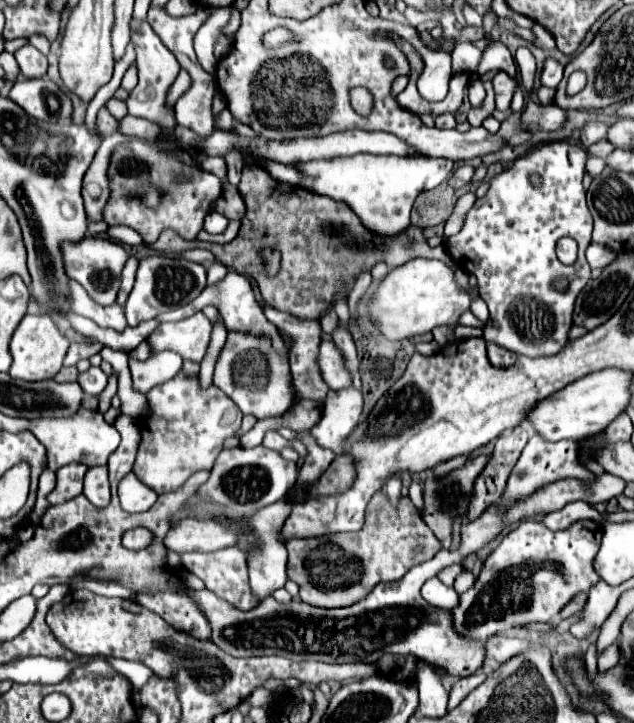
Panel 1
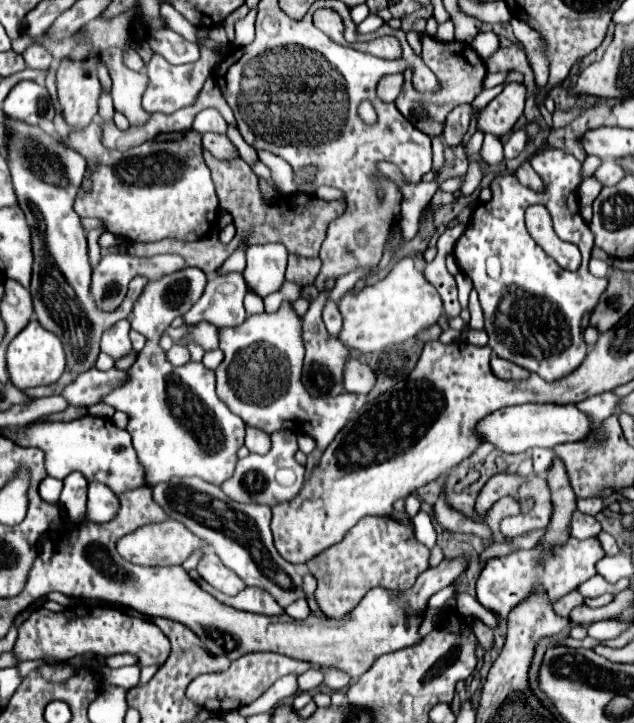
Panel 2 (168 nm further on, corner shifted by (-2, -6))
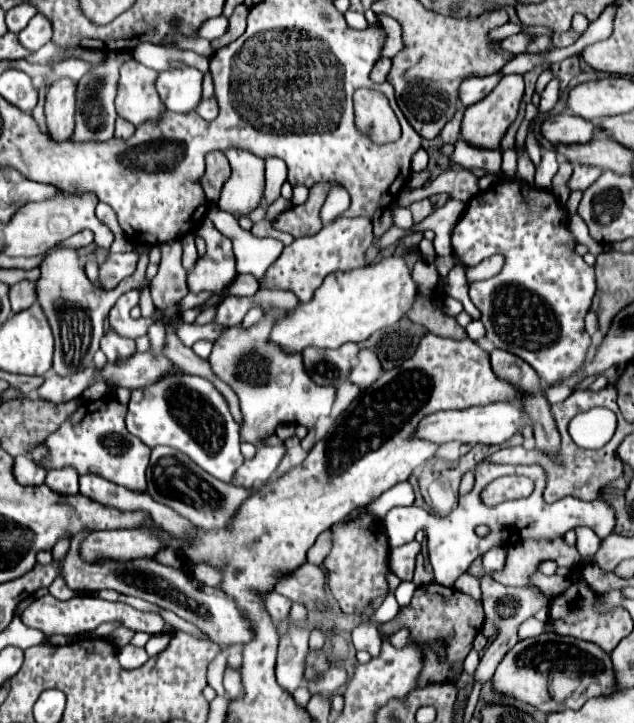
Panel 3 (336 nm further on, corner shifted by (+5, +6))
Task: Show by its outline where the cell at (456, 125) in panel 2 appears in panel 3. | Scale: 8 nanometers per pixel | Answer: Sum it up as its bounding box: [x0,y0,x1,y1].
[459,74,499,106]

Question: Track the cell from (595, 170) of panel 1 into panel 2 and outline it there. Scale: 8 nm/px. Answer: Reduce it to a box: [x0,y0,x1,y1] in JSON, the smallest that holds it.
[578,176,600,206]

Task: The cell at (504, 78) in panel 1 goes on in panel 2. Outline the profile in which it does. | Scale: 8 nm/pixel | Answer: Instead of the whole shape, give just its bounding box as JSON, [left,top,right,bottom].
[478,84,526,138]

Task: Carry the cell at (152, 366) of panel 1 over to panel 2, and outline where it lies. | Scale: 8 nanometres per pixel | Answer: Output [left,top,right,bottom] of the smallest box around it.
[168,344,190,366]

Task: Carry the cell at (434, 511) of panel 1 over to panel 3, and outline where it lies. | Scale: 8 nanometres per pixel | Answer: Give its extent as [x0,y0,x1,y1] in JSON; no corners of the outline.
[413,554,433,586]

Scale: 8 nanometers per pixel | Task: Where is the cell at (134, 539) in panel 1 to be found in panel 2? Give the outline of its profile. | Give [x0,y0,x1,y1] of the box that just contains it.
[116,520,206,566]

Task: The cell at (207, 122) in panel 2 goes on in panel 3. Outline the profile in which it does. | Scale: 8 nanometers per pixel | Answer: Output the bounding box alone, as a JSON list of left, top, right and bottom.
[197,100,217,118]

